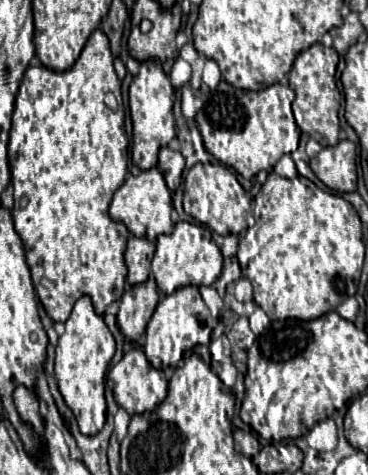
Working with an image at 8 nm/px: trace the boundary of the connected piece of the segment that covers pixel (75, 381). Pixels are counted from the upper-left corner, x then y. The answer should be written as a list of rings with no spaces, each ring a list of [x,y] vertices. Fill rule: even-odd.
[[[80,297],[72,309],[72,315],[64,323],[66,331],[58,339],[54,373],[58,379],[58,389],[72,409],[82,435],[96,435],[102,431],[106,423],[106,397],[104,397],[104,379],[110,359],[114,355],[114,337],[108,331],[104,319],[94,313],[92,301],[88,297]]]

